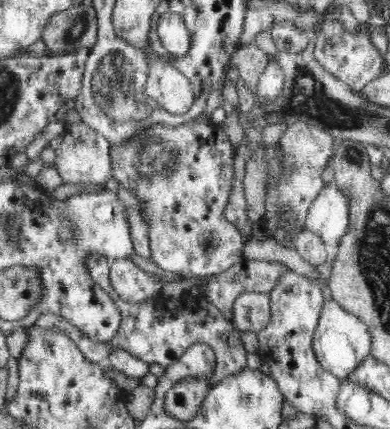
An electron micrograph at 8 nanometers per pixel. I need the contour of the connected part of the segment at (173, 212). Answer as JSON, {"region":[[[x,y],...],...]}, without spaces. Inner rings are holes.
{"region":[[[206,109],[204,111],[205,114],[201,113],[200,117],[193,118],[192,121],[185,124],[146,126],[144,131],[140,132],[139,138],[129,135],[129,138],[122,139],[121,142],[109,145],[109,179],[113,178],[113,182],[117,182],[117,186],[133,193],[135,200],[141,200],[139,212],[142,213],[147,224],[146,228],[149,229],[150,258],[161,270],[167,271],[169,274],[177,274],[185,279],[197,276],[212,277],[226,272],[234,263],[242,262],[243,247],[247,240],[247,238],[241,236],[237,226],[234,226],[229,222],[229,218],[225,217],[225,208],[229,206],[229,198],[233,198],[233,190],[237,190],[237,148],[233,147],[233,142],[230,142],[229,137],[223,132],[222,125],[213,121],[213,113],[209,114],[209,110]]]}

